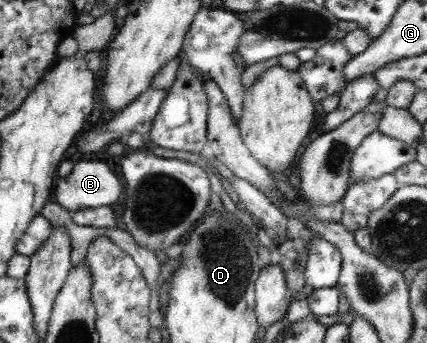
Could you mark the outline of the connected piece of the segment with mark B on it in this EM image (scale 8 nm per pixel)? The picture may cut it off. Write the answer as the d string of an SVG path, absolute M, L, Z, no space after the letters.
M80 160L70 172L58 177L54 199L64 209L73 213L79 209L108 206L123 194L122 181L104 163Z

